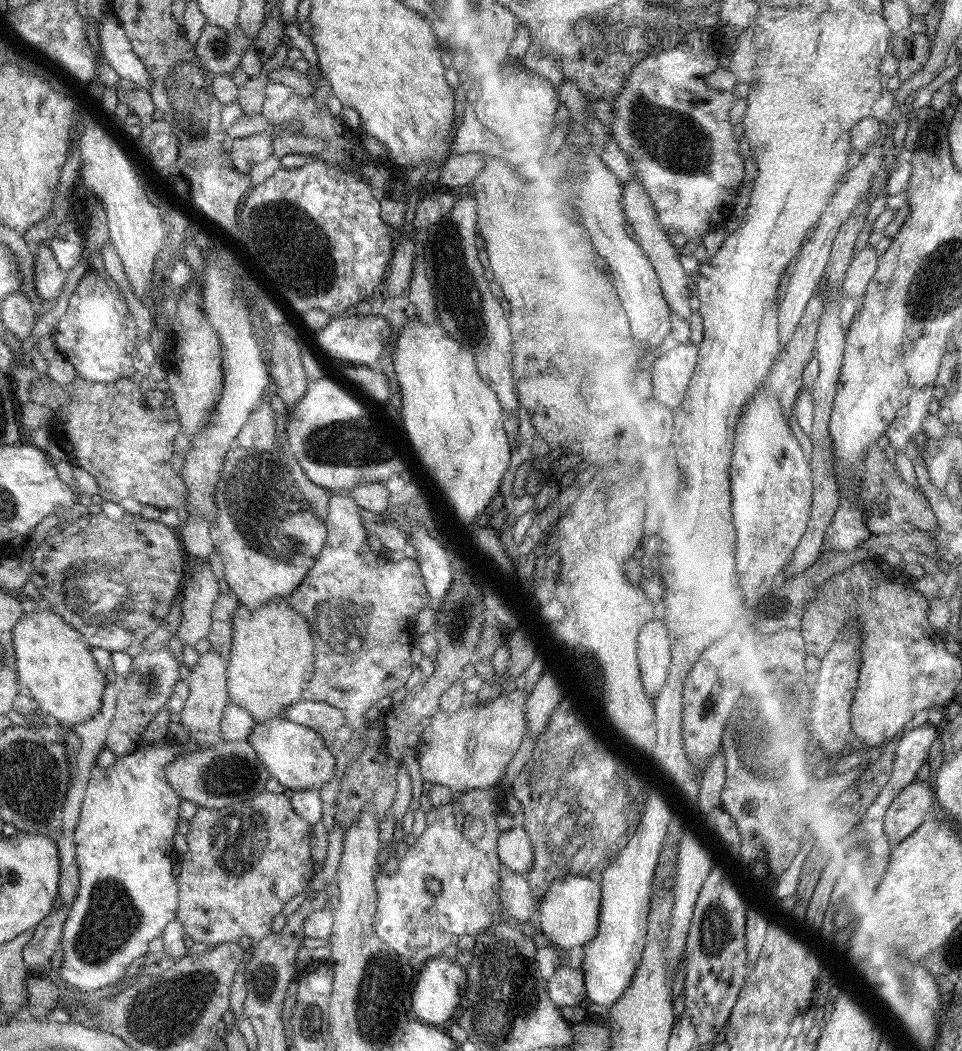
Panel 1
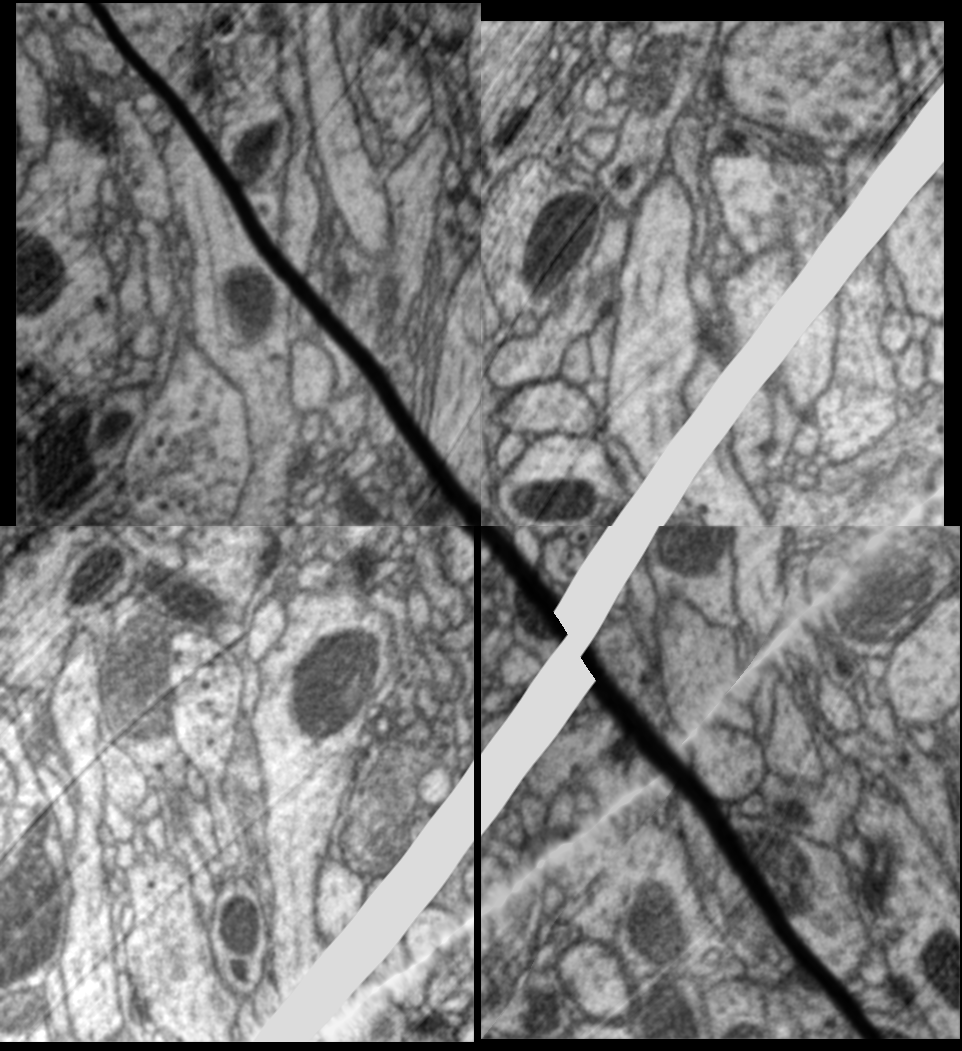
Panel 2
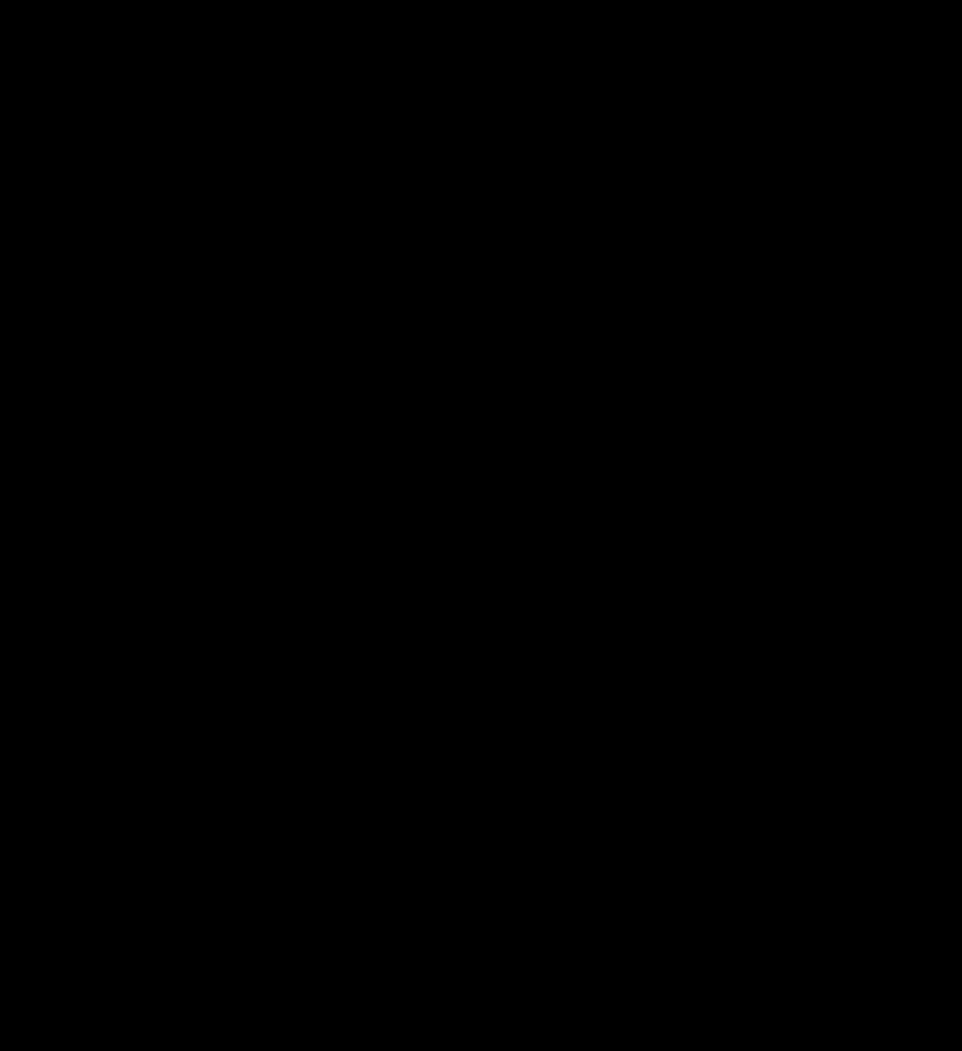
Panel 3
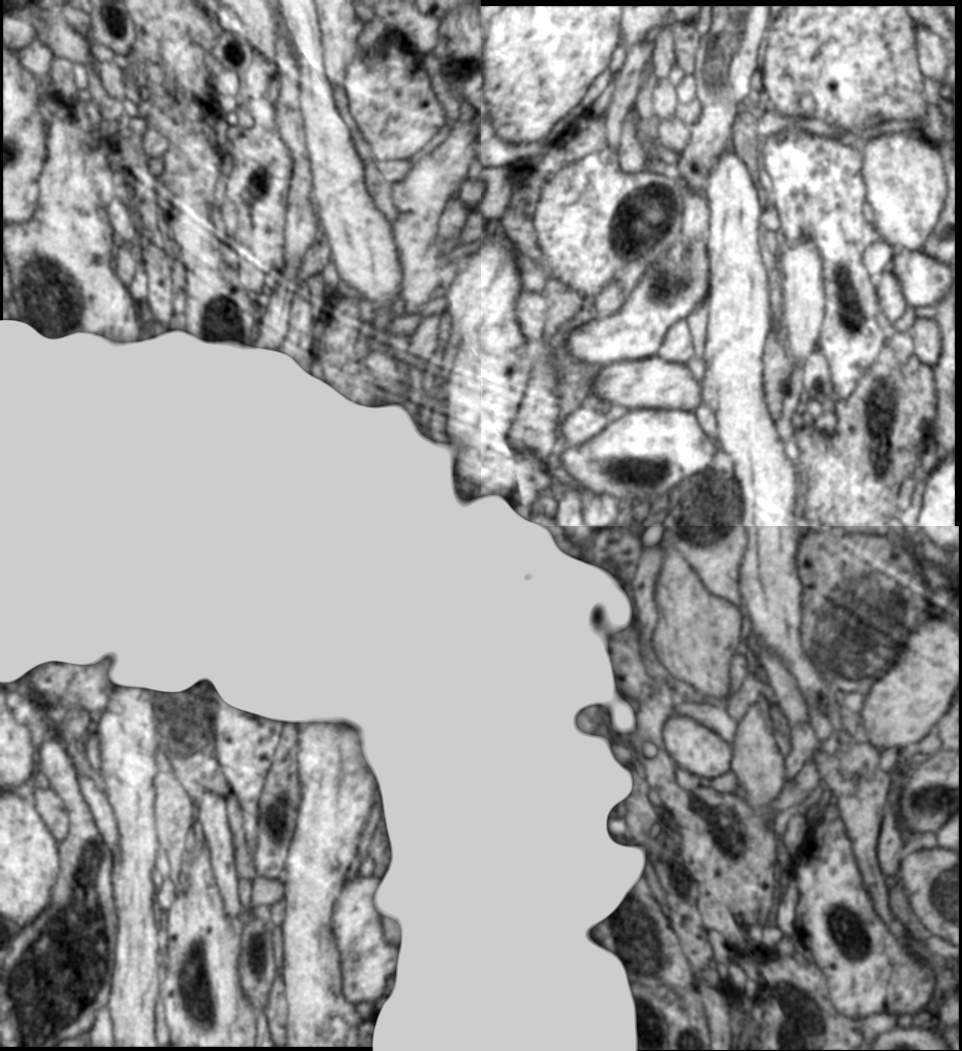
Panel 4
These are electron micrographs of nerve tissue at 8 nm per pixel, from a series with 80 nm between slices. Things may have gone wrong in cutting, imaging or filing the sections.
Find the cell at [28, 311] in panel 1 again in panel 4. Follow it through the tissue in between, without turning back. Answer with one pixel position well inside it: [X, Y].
[927, 335]

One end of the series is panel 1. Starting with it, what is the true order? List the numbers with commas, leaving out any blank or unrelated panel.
1, 2, 4

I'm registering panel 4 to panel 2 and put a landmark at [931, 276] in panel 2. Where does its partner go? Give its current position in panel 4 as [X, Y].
[906, 207]

